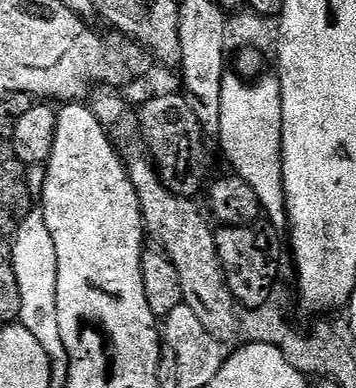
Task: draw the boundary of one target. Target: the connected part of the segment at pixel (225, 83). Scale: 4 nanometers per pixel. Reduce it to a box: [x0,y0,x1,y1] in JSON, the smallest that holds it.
[217,71,290,230]

